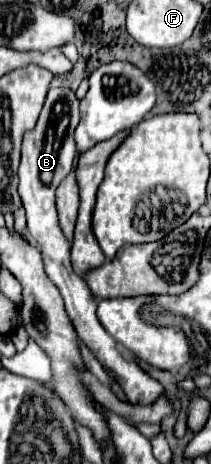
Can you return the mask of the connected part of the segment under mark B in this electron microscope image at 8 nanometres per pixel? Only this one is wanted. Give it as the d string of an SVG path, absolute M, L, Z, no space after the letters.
M50 88L36 128L24 136L22 162L20 162L20 170L18 170L18 178L20 178L18 192L20 192L24 208L26 208L30 238L42 252L44 270L48 272L48 278L56 284L56 288L60 290L66 312L68 312L70 320L74 322L78 336L96 354L100 364L106 366L116 376L116 380L120 382L120 386L124 388L124 392L132 404L152 404L162 396L162 384L158 380L150 378L144 370L140 370L140 366L136 362L122 358L122 354L116 350L114 338L104 330L104 326L96 318L96 298L88 290L86 282L80 276L76 276L76 272L72 270L72 262L68 256L70 244L58 226L54 192L56 192L58 184L66 178L66 174L72 170L72 164L76 158L74 130L78 124L78 102L80 100L76 98L76 94L72 90Z

